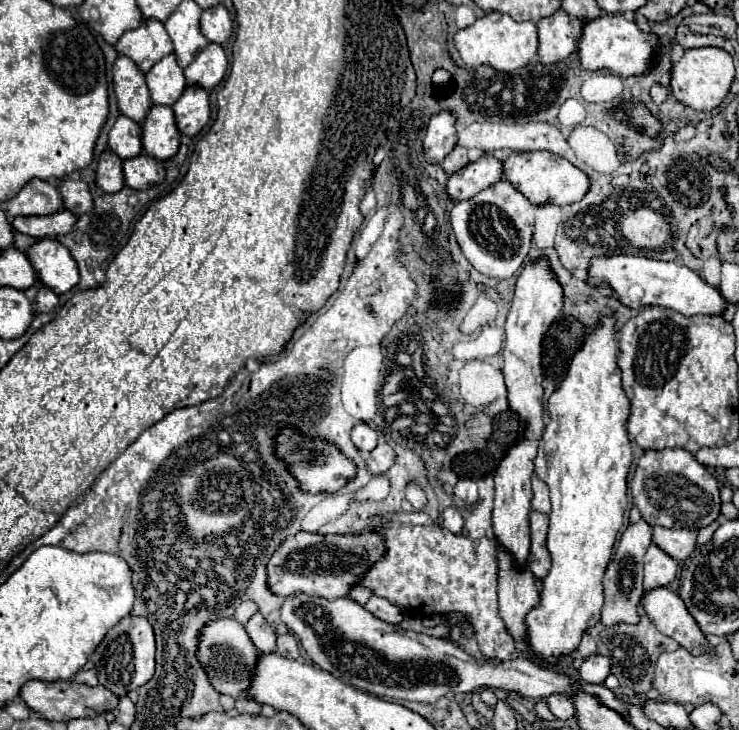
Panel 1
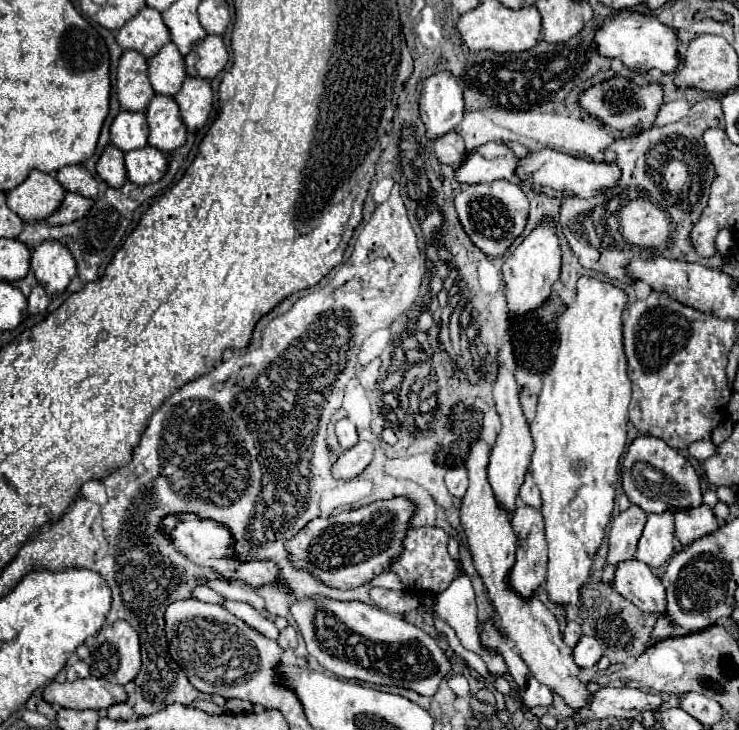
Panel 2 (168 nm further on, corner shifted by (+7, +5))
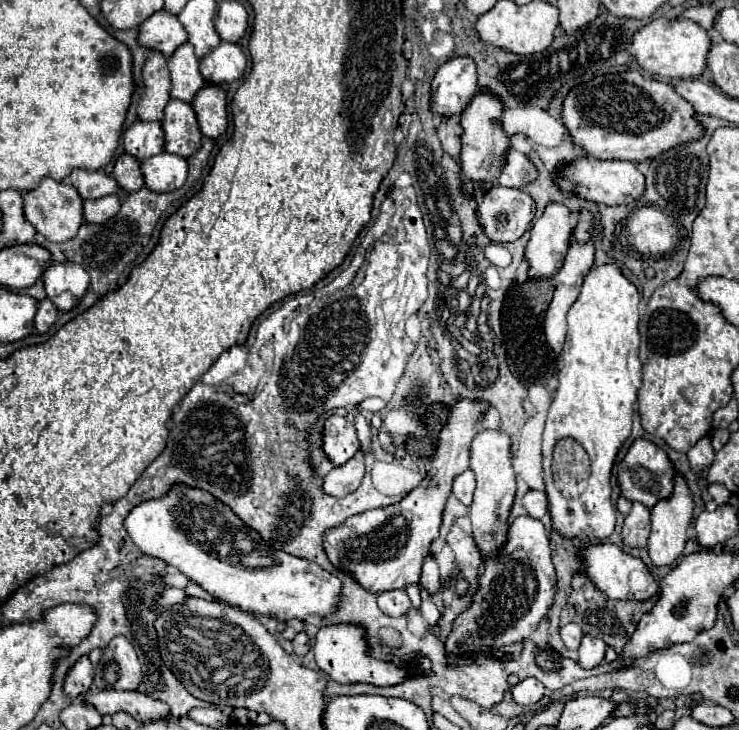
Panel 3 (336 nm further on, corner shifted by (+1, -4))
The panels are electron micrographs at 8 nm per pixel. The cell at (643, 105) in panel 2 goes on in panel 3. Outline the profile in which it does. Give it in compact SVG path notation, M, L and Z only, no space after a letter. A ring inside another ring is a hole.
M637 70L619 72L619 74L603 74L585 84L577 84L569 90L561 104L563 124L575 146L583 148L587 156L599 160L633 160L641 162L645 158L655 158L665 150L671 150L679 144L689 144L699 140L705 134L705 128L695 120L695 108L675 94L671 84L645 78Z

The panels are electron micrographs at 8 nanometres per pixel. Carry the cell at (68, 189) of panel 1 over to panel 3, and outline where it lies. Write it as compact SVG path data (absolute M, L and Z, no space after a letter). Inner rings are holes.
M73 170L69 182L79 190L81 198L101 198L109 194L117 194L121 188L115 178L107 176L105 172L91 172L91 170Z

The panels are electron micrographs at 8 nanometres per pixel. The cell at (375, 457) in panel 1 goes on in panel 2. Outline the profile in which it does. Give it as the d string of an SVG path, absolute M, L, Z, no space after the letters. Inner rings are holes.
M359 441L343 455L339 455L333 465L333 475L341 479L353 479L365 471L365 467L373 461L373 445L369 441Z

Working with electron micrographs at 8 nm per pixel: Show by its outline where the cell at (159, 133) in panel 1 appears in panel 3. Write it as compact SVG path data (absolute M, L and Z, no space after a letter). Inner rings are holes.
M169 100L163 118L165 150L183 158L193 156L201 148L201 130L195 118L195 110L189 102Z

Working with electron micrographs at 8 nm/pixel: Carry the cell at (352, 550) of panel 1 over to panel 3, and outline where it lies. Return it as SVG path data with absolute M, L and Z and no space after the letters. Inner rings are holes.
M457 400L449 408L449 418L439 432L439 442L429 460L431 468L421 484L415 486L399 504L367 510L351 516L347 522L343 522L343 526L327 530L325 550L339 570L347 570L363 588L375 592L405 588L407 584L419 582L423 560L429 556L429 546L439 536L441 516L451 494L453 478L469 468L471 438L477 434L475 424L485 416L487 410L489 404L485 400Z

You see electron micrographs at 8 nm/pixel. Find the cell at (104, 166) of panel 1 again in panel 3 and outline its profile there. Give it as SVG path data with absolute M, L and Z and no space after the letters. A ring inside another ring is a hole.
M123 154L115 162L115 180L125 192L135 192L143 188L143 172L141 172L141 162L129 154Z

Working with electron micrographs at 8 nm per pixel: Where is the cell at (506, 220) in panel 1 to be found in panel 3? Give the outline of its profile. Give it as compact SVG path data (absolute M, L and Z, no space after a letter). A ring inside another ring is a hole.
M493 184L481 198L477 210L487 238L507 244L521 238L529 228L535 216L535 202L523 190Z

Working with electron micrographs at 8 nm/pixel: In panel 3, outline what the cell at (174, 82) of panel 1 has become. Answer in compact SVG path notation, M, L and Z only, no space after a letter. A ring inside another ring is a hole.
M189 42L181 44L173 56L167 60L169 72L171 72L171 96L179 98L183 102L191 102L195 94L205 86L205 80L199 72L199 58L193 52L193 46Z

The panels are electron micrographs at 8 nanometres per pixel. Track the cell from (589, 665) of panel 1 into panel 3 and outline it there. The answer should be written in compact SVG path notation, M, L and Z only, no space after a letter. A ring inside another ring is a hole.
M585 634L581 640L581 646L579 646L579 664L583 668L599 666L605 656L605 648L607 648L607 644L601 638Z

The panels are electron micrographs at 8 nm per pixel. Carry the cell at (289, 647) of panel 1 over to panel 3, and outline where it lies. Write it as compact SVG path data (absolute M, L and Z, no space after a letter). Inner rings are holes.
M299 632L299 634L295 636L295 640L293 640L293 648L295 648L295 654L297 654L297 656L305 656L305 654L309 652L309 648L311 648L309 636L307 636L305 632Z

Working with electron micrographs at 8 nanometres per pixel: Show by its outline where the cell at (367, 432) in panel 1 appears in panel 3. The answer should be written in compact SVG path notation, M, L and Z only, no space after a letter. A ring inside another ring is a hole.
M335 414L327 416L323 424L321 448L335 466L341 466L349 458L353 458L353 454L359 450L359 438L353 422Z

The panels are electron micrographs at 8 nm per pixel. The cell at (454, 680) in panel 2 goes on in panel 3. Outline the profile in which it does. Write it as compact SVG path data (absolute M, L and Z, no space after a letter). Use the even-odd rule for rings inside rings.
M419 584L419 592L421 592L421 608L419 608L419 612L421 612L421 616L431 624L431 626L435 626L435 622L439 620L439 616L441 616L441 612L437 610L437 606L435 606L435 602L433 602L433 596Z

